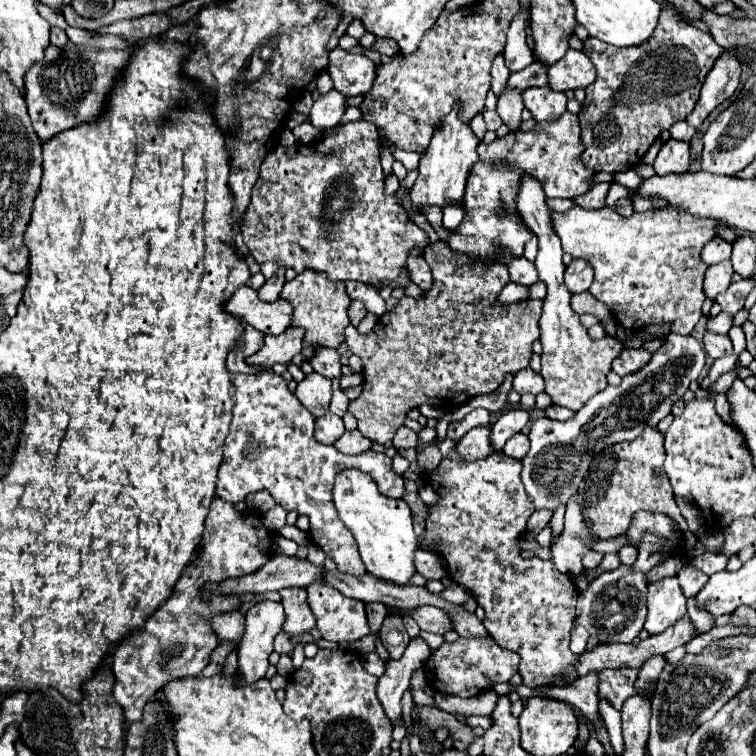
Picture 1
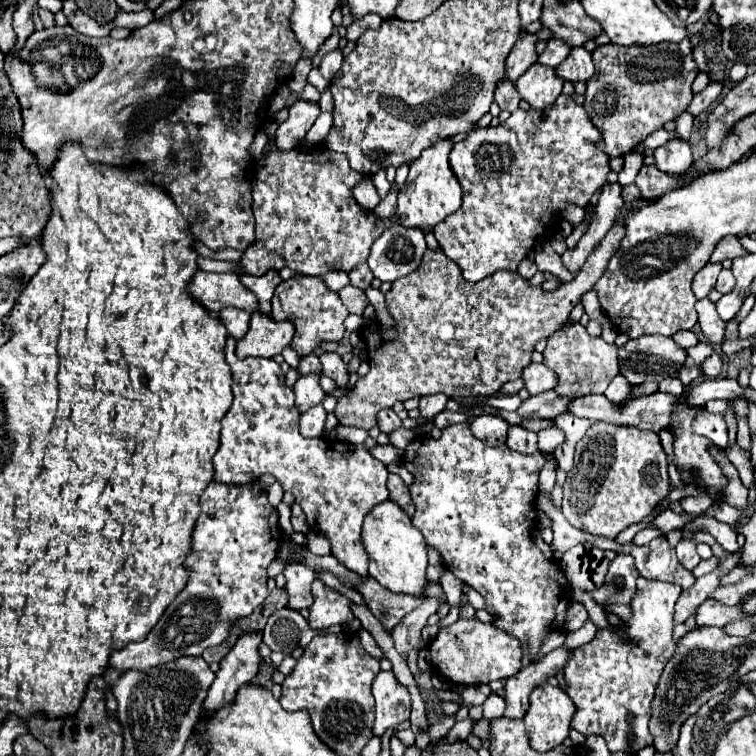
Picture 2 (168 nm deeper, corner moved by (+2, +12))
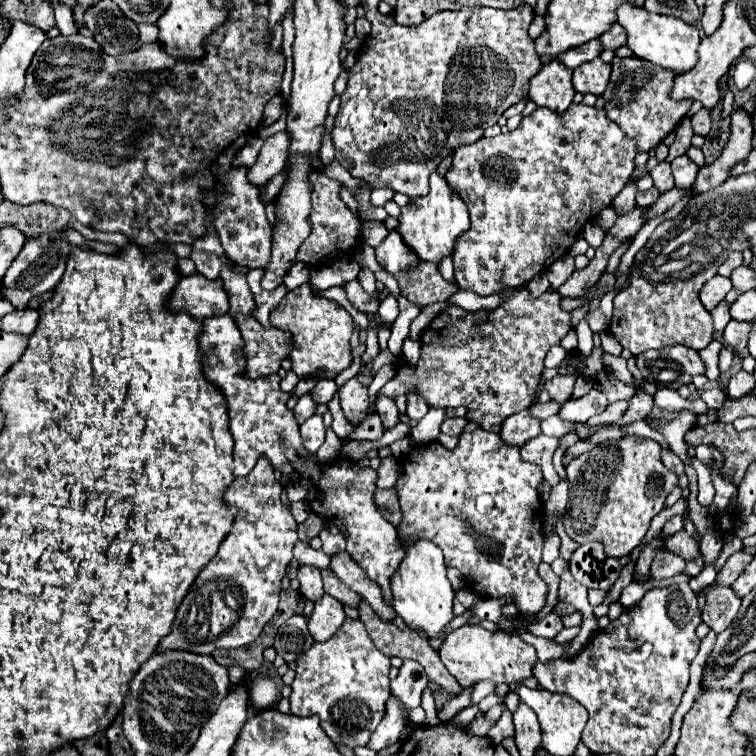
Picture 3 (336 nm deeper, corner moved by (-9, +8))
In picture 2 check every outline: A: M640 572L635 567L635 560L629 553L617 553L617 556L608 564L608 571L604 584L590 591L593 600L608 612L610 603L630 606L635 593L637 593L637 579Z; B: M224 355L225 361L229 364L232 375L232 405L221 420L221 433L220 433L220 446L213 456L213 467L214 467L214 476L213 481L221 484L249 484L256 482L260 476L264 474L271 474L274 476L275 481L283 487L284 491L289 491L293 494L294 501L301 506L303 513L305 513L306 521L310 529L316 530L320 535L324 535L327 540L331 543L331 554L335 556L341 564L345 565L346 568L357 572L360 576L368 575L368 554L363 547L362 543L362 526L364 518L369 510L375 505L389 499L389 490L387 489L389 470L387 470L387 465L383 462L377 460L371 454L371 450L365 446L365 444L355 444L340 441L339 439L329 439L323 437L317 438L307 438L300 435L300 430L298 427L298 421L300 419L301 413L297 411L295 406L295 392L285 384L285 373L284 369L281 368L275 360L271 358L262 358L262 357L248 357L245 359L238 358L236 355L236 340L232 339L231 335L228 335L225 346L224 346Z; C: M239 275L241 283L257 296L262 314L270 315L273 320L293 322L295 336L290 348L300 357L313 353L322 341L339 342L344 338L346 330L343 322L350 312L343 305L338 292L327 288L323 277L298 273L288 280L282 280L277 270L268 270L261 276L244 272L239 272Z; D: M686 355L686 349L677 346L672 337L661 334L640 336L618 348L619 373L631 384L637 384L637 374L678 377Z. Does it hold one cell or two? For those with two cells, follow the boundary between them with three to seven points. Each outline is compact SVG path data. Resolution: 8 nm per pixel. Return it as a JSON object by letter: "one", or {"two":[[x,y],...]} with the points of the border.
{"A":"one","B":"one","C":{"two":[[282,280],[274,288],[270,300],[270,314]]},"D":"one"}

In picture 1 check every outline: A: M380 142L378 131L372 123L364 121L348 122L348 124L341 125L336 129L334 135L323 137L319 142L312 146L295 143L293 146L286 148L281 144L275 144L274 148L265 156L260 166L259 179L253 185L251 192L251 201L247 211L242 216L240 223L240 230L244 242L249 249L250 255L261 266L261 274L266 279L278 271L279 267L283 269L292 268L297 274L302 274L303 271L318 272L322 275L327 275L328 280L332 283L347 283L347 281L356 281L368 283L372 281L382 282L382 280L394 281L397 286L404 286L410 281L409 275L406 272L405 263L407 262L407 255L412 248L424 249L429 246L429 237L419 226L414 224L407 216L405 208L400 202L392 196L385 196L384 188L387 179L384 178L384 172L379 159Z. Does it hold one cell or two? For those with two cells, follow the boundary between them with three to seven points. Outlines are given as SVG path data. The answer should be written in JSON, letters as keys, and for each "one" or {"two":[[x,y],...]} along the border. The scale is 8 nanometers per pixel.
{"A":"one"}

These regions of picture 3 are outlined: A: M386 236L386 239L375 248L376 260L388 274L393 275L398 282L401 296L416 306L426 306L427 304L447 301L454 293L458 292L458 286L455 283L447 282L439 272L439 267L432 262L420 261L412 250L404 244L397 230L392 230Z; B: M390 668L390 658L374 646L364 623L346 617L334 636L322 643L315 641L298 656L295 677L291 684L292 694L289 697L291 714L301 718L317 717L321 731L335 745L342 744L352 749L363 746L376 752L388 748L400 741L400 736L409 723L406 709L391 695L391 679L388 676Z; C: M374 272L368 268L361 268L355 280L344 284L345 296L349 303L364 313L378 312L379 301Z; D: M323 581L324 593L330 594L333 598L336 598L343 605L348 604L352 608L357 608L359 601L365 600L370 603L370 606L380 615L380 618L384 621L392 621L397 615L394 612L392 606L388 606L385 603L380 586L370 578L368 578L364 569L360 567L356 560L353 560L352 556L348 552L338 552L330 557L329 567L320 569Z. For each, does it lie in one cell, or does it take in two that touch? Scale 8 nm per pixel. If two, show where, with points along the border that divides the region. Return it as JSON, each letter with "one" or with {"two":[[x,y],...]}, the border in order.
{"A":{"two":[[420,261],[406,269],[393,275]]},"B":{"two":[[391,695],[385,703],[383,717],[368,737],[365,746]]},"C":{"two":[[357,279],[368,293],[376,297]]},"D":{"two":[[328,567],[344,582],[362,599]]}}

